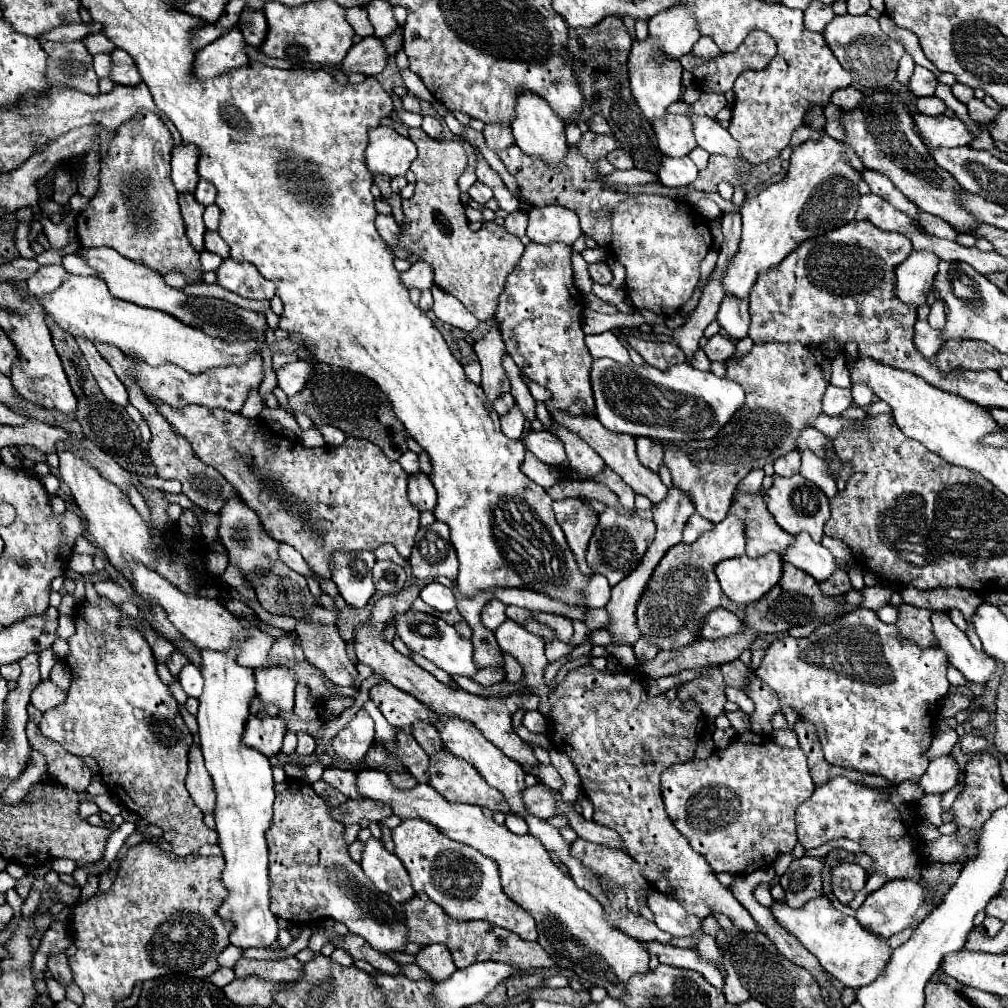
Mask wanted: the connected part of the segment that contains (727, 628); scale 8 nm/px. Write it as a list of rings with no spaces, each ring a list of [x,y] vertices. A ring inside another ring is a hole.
[[[714,608],[706,614],[706,618],[698,630],[698,636],[716,640],[716,638],[728,636],[728,634],[740,632],[740,630],[742,630],[742,622],[738,616],[734,616],[732,612],[724,610],[724,608]]]

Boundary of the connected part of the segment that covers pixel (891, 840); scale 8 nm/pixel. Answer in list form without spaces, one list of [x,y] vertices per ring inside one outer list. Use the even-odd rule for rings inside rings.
[[[836,776],[824,786],[816,788],[814,794],[796,810],[796,824],[798,824],[798,842],[804,848],[818,848],[830,840],[850,838],[858,842],[874,862],[868,874],[886,874],[890,880],[896,878],[910,878],[918,880],[922,872],[924,854],[918,826],[920,814],[908,804],[896,790],[890,788],[870,788],[844,776]]]

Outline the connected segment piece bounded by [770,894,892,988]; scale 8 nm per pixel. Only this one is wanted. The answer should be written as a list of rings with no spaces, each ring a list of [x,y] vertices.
[[[824,894],[810,900],[800,910],[790,912],[788,906],[782,902],[774,902],[770,910],[774,918],[782,924],[782,928],[786,928],[792,936],[796,936],[804,944],[804,948],[818,958],[818,962],[826,972],[830,972],[834,978],[838,978],[842,984],[850,988],[862,988],[872,984],[878,976],[882,976],[886,964],[890,962],[892,948],[888,940],[874,936],[872,932],[864,930],[852,916],[838,912],[832,906],[832,900]]]

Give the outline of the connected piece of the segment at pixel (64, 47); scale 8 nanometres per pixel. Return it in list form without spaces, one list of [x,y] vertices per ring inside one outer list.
[[[42,42],[48,54],[48,76],[62,86],[76,88],[90,96],[98,96],[98,76],[92,68],[92,54],[84,42]]]

